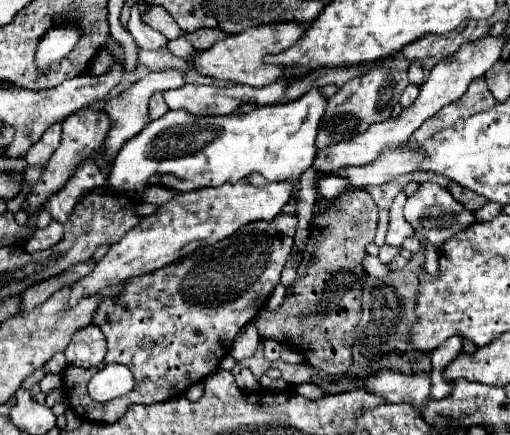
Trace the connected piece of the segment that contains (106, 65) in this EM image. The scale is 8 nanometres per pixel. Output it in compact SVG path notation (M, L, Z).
M101 48L99 54L93 58L87 74L89 74L89 76L103 76L103 74L109 72L115 64L117 64L117 60L109 54L109 50L107 50L107 48Z

